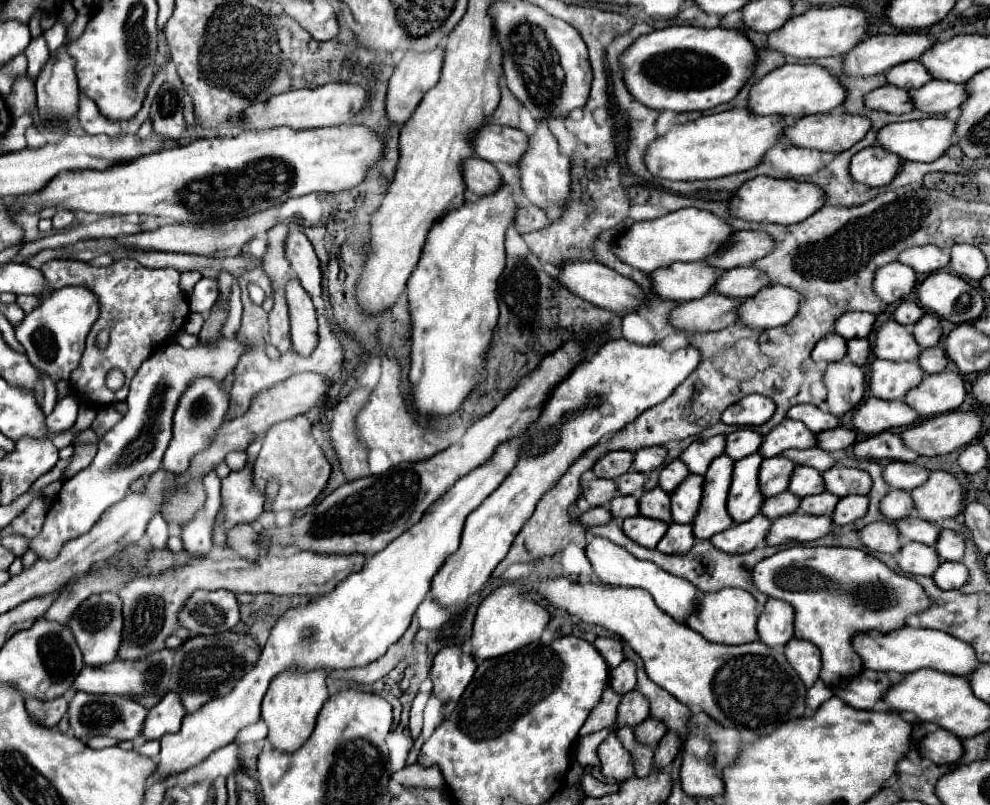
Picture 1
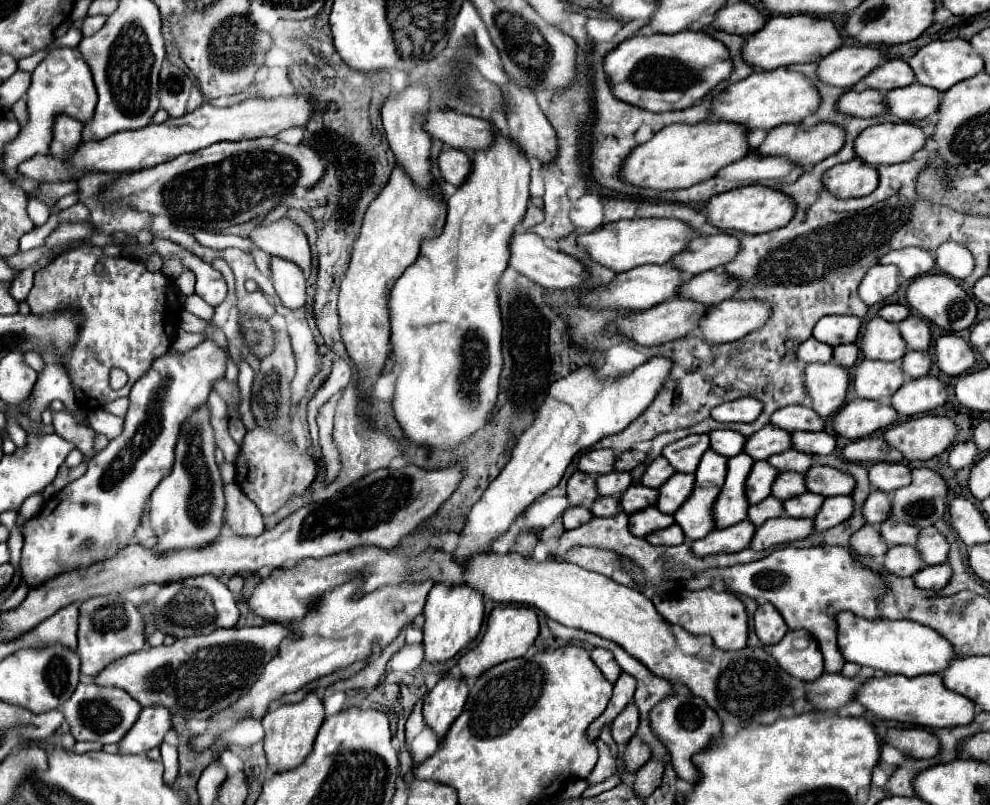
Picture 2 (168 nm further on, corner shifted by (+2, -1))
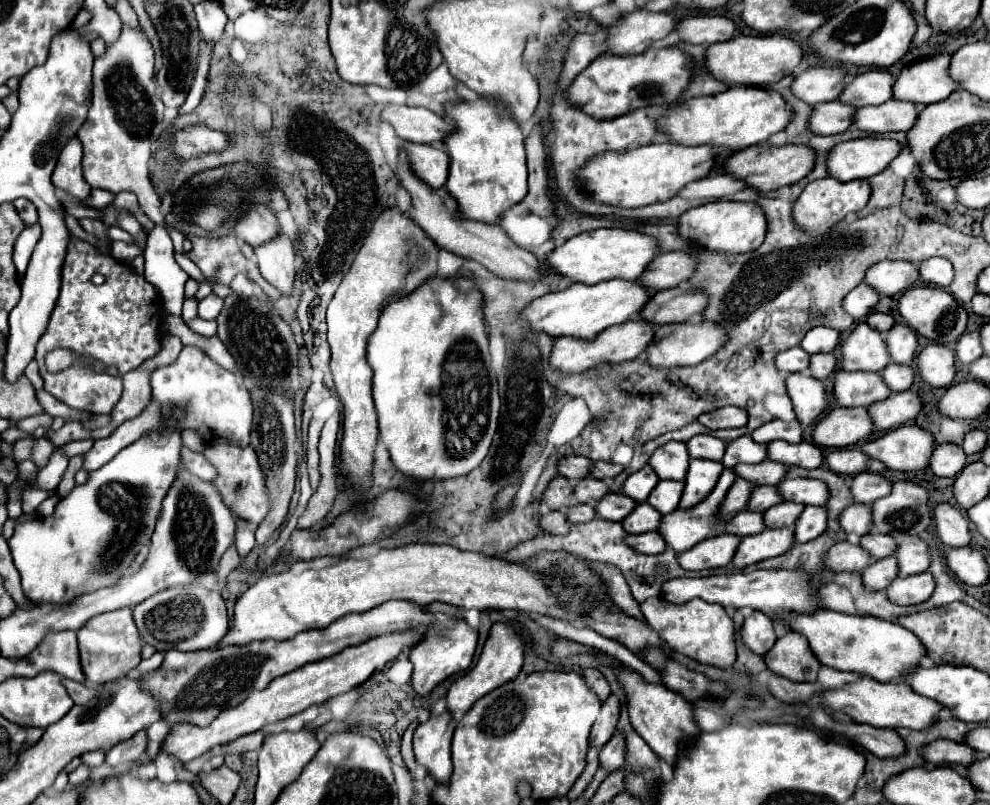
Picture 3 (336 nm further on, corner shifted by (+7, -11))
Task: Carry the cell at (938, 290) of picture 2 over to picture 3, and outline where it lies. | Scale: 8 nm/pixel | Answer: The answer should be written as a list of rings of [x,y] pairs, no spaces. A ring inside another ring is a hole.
[[[935,286],[909,288],[899,300],[899,312],[909,324],[909,328],[939,344],[953,344],[965,332],[965,326],[967,326],[965,308],[947,290],[935,288]]]

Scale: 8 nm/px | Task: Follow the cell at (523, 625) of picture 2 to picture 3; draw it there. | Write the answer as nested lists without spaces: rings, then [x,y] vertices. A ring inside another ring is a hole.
[[[505,622],[493,624],[477,664],[471,670],[467,670],[467,674],[459,676],[451,684],[451,688],[447,692],[447,710],[451,714],[457,714],[457,712],[465,714],[481,696],[485,696],[487,692],[503,686],[509,680],[517,678],[519,672],[521,672],[521,666],[523,666],[523,654],[525,654],[525,642],[523,642],[521,632],[515,626],[505,624]]]

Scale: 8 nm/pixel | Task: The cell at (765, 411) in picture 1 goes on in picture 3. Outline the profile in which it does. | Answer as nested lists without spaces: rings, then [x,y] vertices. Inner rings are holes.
[[[727,406],[719,408],[713,412],[707,412],[699,416],[699,422],[711,430],[721,430],[721,428],[741,428],[749,420],[747,410],[739,410],[737,406]]]

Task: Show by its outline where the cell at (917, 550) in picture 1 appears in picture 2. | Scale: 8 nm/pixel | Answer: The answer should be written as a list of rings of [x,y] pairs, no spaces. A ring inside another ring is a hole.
[[[894,546],[886,552],[882,566],[886,572],[904,578],[914,576],[924,564],[920,564],[920,556],[916,556],[914,546]]]

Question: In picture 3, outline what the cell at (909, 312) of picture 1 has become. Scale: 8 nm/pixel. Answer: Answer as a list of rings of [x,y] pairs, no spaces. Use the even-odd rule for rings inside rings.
[[[873,312],[867,316],[867,324],[873,328],[873,330],[879,330],[879,332],[887,332],[891,330],[891,326],[895,324],[893,316],[889,314],[881,314],[881,312]]]

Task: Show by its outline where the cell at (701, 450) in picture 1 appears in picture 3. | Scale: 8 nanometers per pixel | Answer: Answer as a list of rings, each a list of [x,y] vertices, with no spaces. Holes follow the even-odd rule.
[[[667,442],[657,448],[649,464],[657,472],[660,480],[684,481],[689,468],[689,452],[683,442]]]

